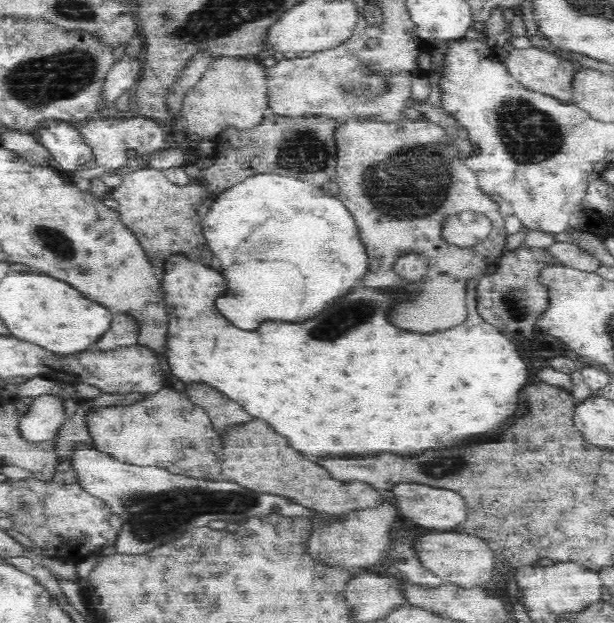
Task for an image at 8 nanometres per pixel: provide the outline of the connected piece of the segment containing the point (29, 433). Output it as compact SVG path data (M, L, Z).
M44 394L43 396L35 397L26 413L20 416L17 425L18 432L20 432L20 436L24 441L39 444L55 438L64 419L62 399L52 394Z

